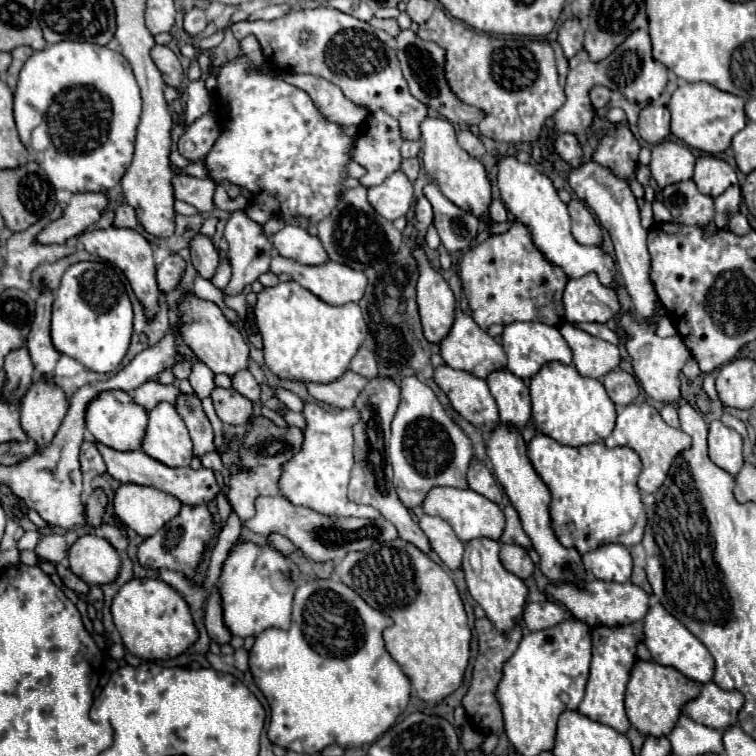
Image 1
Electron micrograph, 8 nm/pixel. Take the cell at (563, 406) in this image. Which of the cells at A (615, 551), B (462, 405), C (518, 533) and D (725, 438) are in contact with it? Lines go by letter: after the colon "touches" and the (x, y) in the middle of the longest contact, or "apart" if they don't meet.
A: apart
B: apart
C: apart
D: apart

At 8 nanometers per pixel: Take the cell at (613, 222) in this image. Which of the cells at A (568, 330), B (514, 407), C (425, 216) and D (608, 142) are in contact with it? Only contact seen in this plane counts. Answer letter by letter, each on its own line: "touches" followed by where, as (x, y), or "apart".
A: apart
B: apart
C: apart
D: touches (608, 170)

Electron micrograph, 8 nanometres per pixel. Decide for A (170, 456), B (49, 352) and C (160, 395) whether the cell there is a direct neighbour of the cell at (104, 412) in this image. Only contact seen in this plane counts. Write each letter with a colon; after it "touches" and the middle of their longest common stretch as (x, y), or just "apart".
A: touches (145, 430)
B: apart
C: touches (138, 404)

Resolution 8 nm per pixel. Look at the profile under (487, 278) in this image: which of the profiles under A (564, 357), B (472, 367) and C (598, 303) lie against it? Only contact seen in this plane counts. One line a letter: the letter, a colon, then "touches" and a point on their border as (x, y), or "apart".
A: touches (532, 320)
B: touches (476, 322)
C: touches (562, 300)

